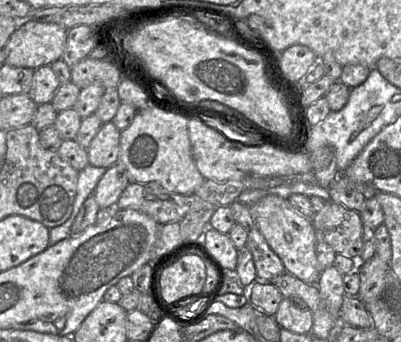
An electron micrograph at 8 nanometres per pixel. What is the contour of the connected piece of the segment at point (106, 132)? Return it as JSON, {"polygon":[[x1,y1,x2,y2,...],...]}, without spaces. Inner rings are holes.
{"polygon":[[103,123,88,149,89,164,110,168,118,162,121,131,112,123]]}

